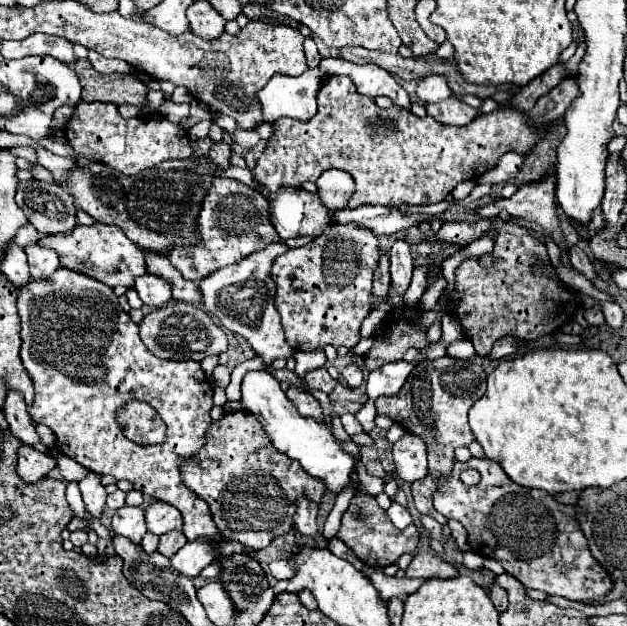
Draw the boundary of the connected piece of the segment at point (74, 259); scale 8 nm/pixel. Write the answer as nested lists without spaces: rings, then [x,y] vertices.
[[[95,222],[93,226],[77,226],[71,234],[43,236],[39,242],[41,246],[45,244],[47,248],[53,248],[59,254],[59,260],[61,264],[65,264],[65,268],[97,278],[111,288],[115,286],[133,288],[133,280],[147,272],[143,252],[121,232],[121,228],[103,222]]]

